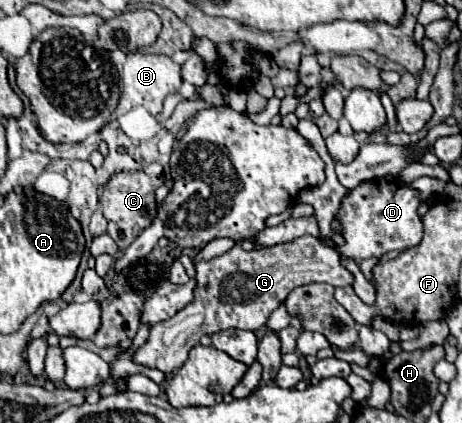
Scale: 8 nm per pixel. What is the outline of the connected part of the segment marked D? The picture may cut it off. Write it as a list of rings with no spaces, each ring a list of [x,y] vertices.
[[[397,176],[381,178],[375,182],[361,182],[357,188],[351,190],[349,196],[343,198],[341,210],[337,214],[343,224],[341,234],[345,238],[345,246],[337,250],[347,258],[365,260],[373,256],[379,258],[391,250],[405,250],[417,246],[423,238],[423,222],[417,216],[417,208],[417,192],[409,184],[403,184]]]

